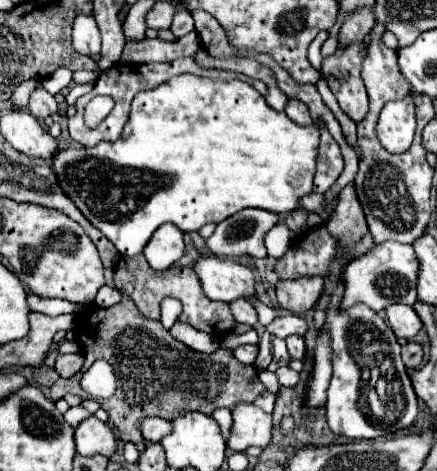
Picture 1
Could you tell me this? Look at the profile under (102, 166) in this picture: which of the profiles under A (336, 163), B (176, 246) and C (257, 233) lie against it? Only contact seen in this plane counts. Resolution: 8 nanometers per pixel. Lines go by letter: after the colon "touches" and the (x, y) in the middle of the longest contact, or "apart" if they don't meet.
A: touches (316, 156)
B: touches (160, 227)
C: touches (248, 208)

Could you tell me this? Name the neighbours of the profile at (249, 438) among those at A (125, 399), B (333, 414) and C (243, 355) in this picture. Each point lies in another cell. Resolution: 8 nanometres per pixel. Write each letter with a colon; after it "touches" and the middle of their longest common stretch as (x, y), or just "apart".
A: touches (241, 402)
B: apart
C: apart

